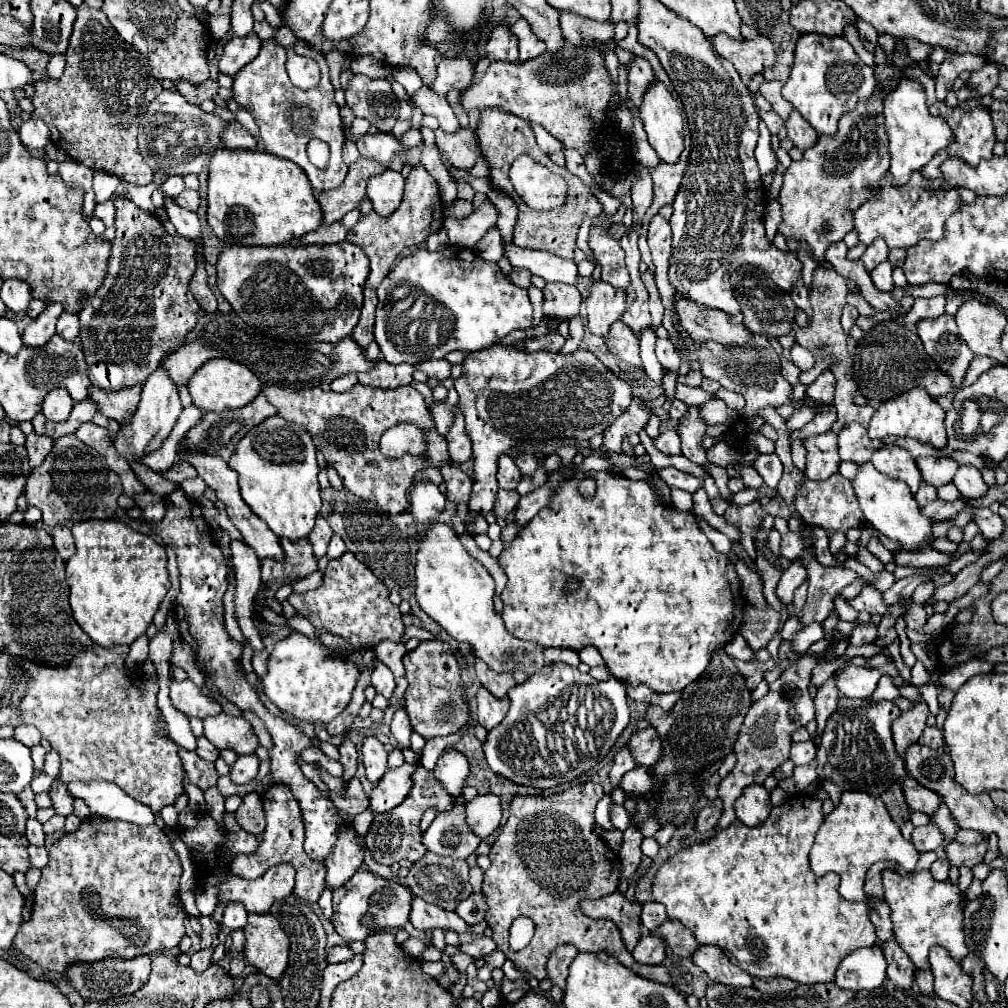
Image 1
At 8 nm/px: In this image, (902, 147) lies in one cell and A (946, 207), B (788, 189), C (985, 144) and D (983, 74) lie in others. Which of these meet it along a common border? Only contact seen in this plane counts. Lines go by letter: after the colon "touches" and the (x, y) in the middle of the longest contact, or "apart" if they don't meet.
A: touches (901, 185)
B: touches (886, 131)
C: touches (945, 123)
D: apart

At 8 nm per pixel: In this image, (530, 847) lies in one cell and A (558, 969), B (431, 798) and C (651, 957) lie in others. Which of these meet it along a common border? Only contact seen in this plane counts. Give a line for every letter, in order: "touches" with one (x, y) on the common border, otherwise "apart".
A: touches (554, 948)
B: apart
C: touches (641, 962)

